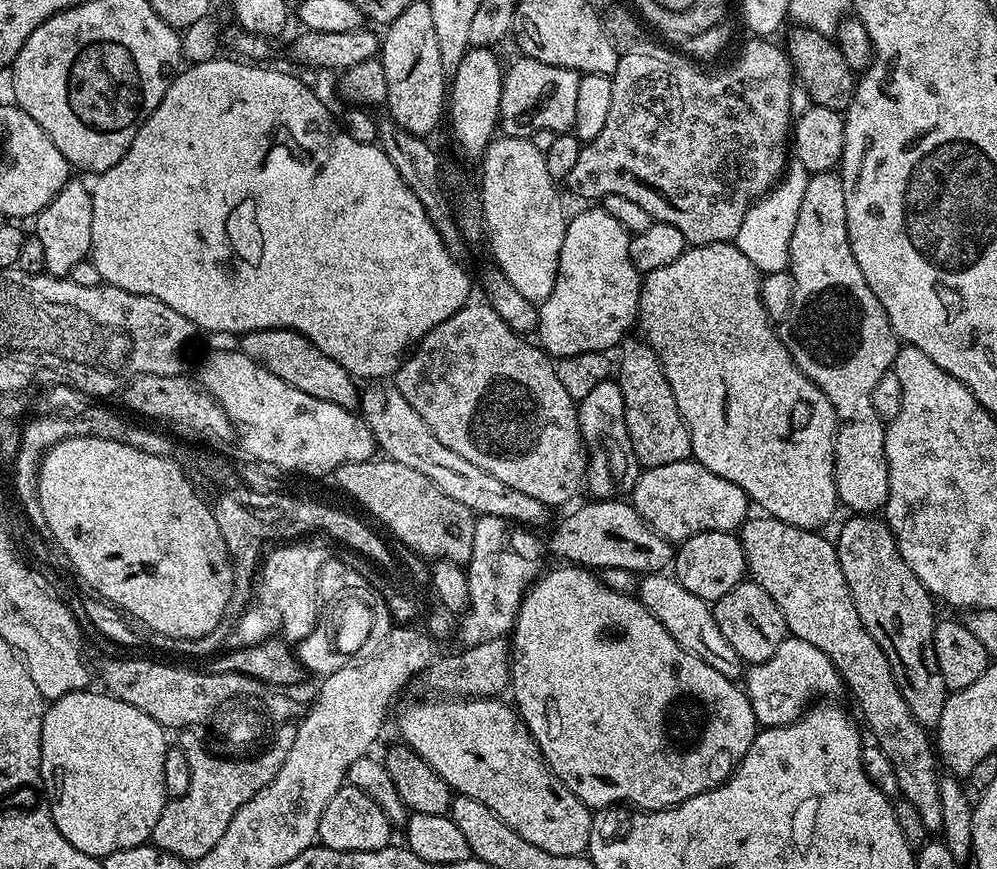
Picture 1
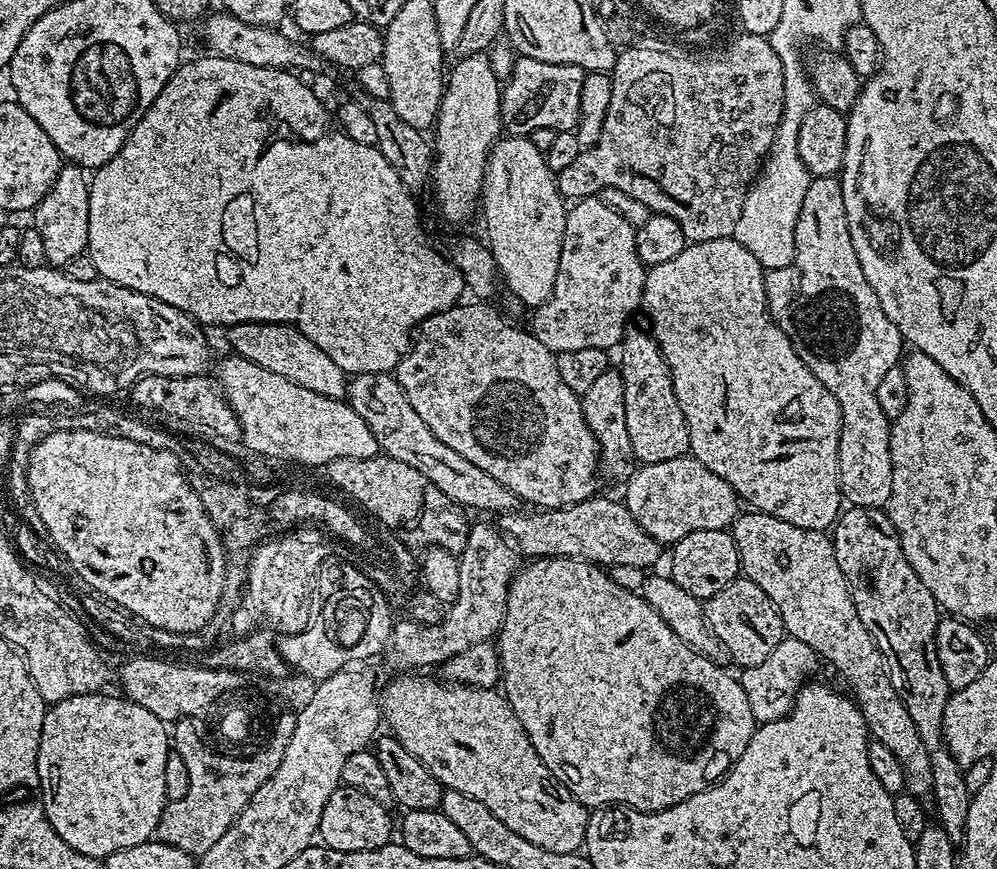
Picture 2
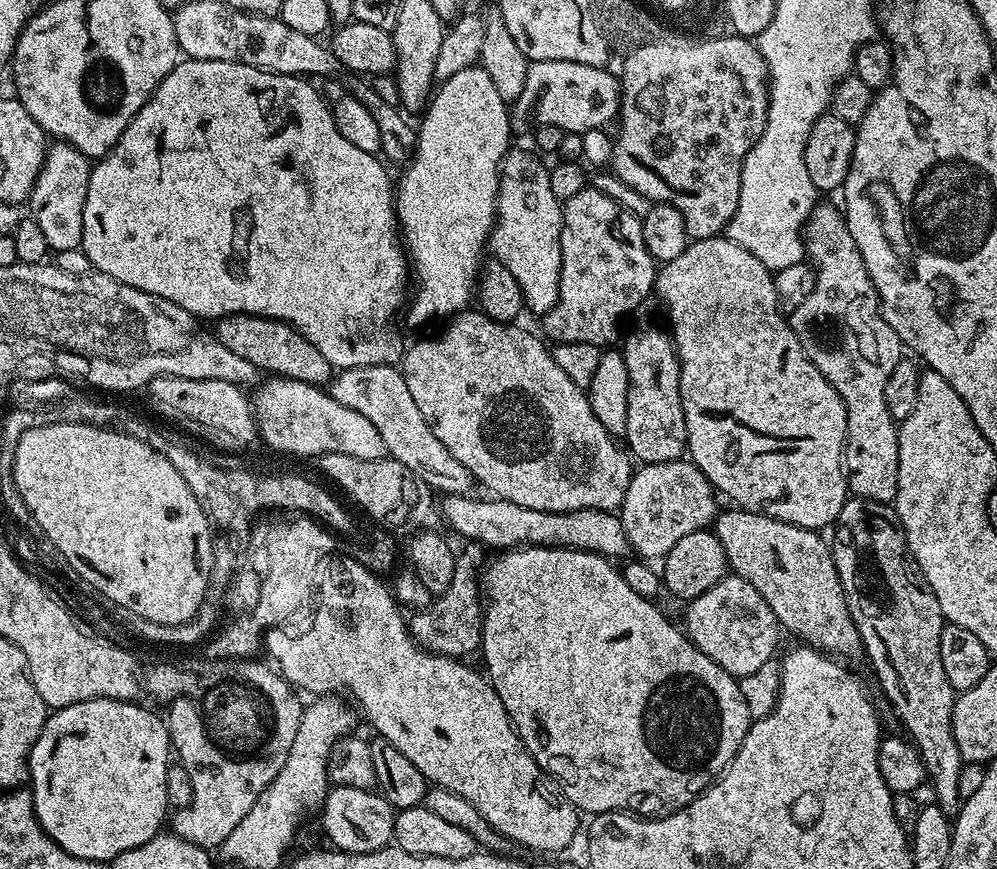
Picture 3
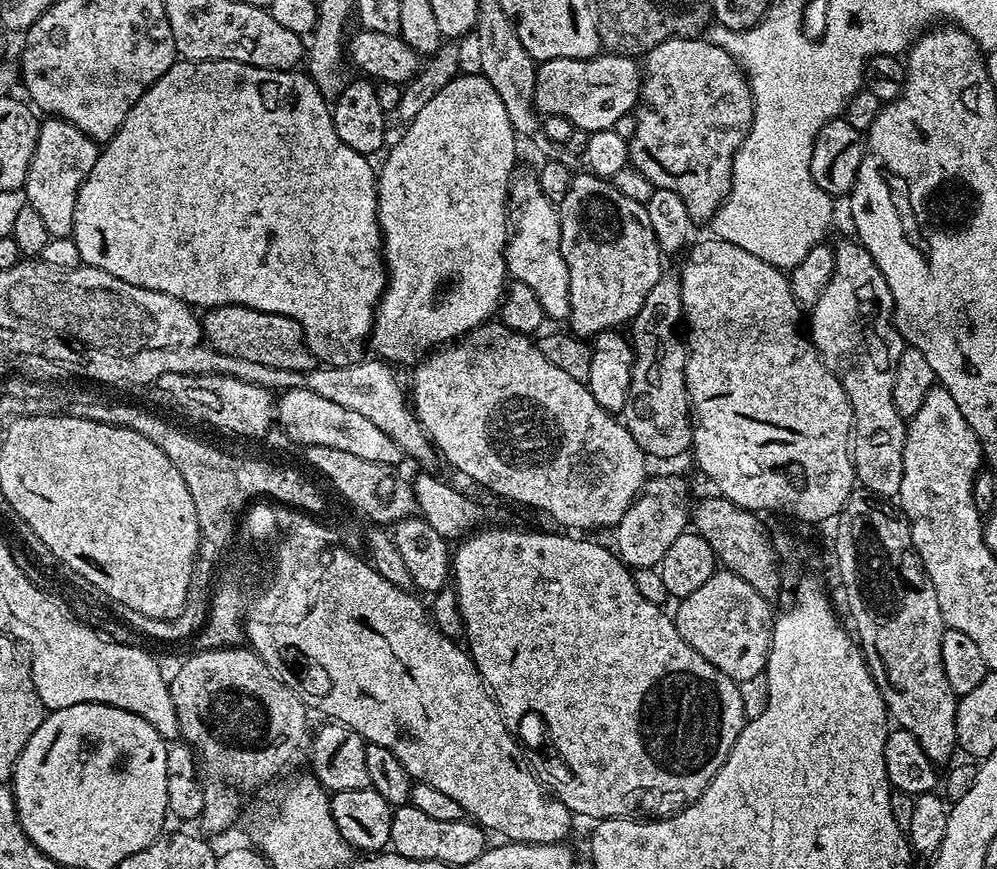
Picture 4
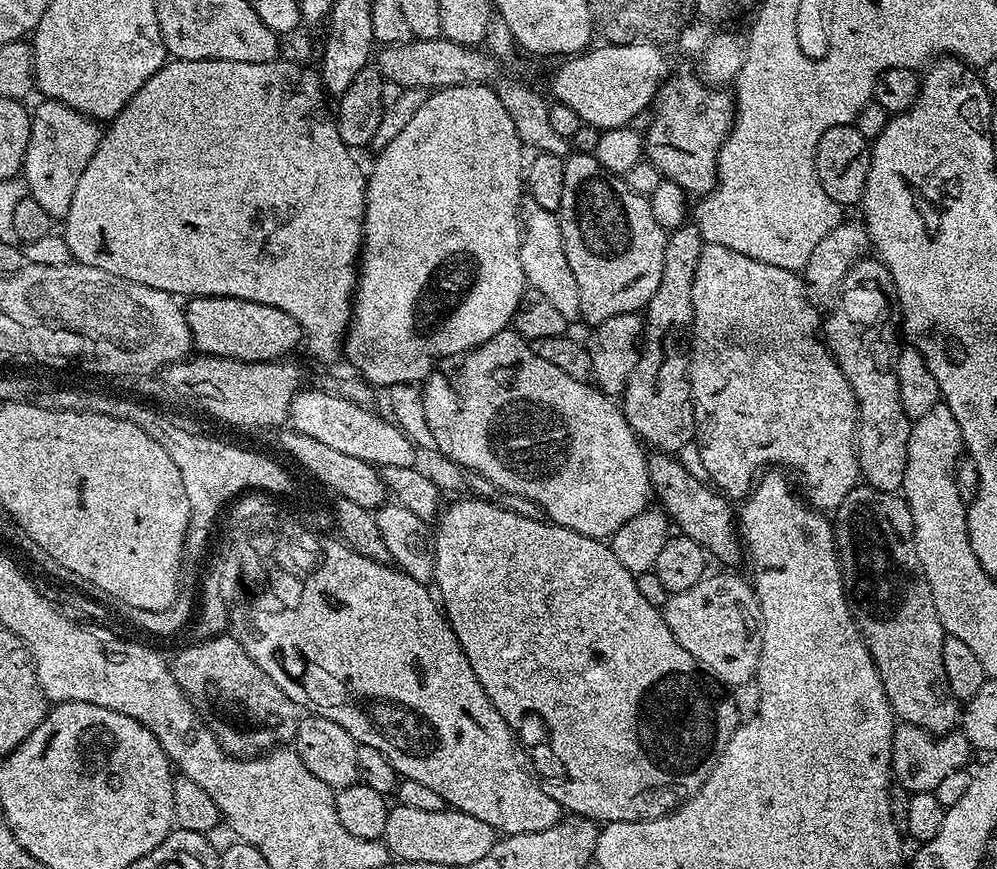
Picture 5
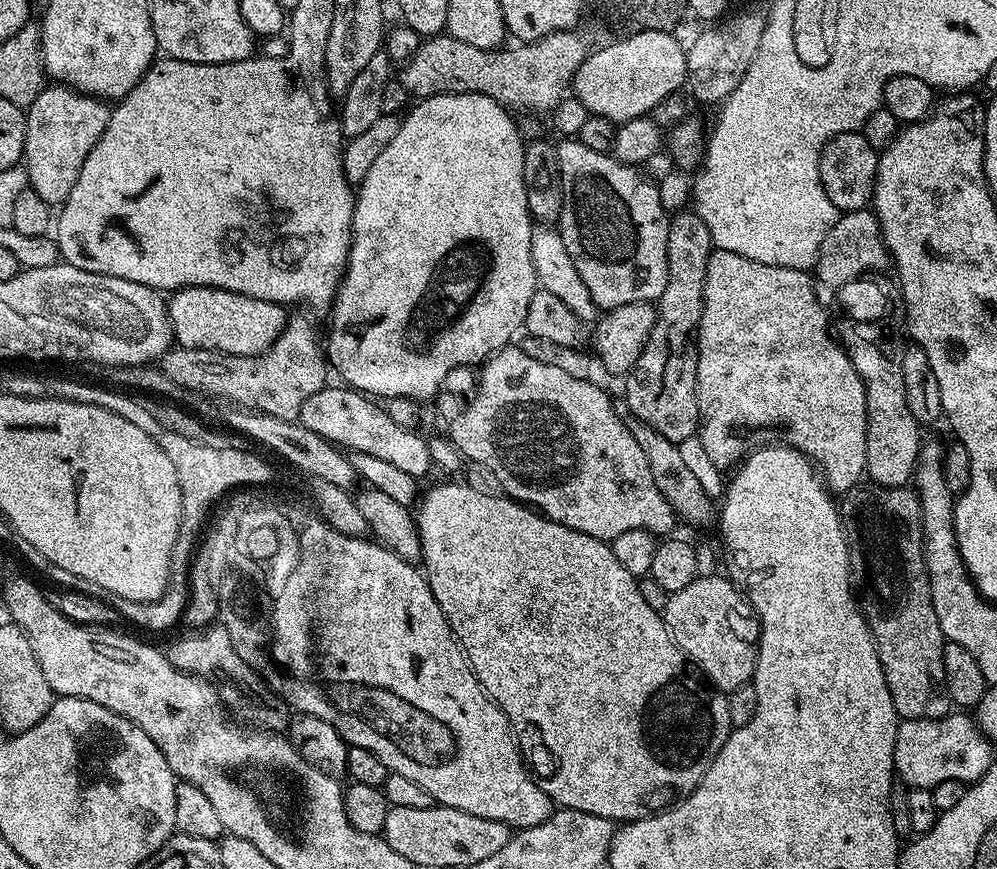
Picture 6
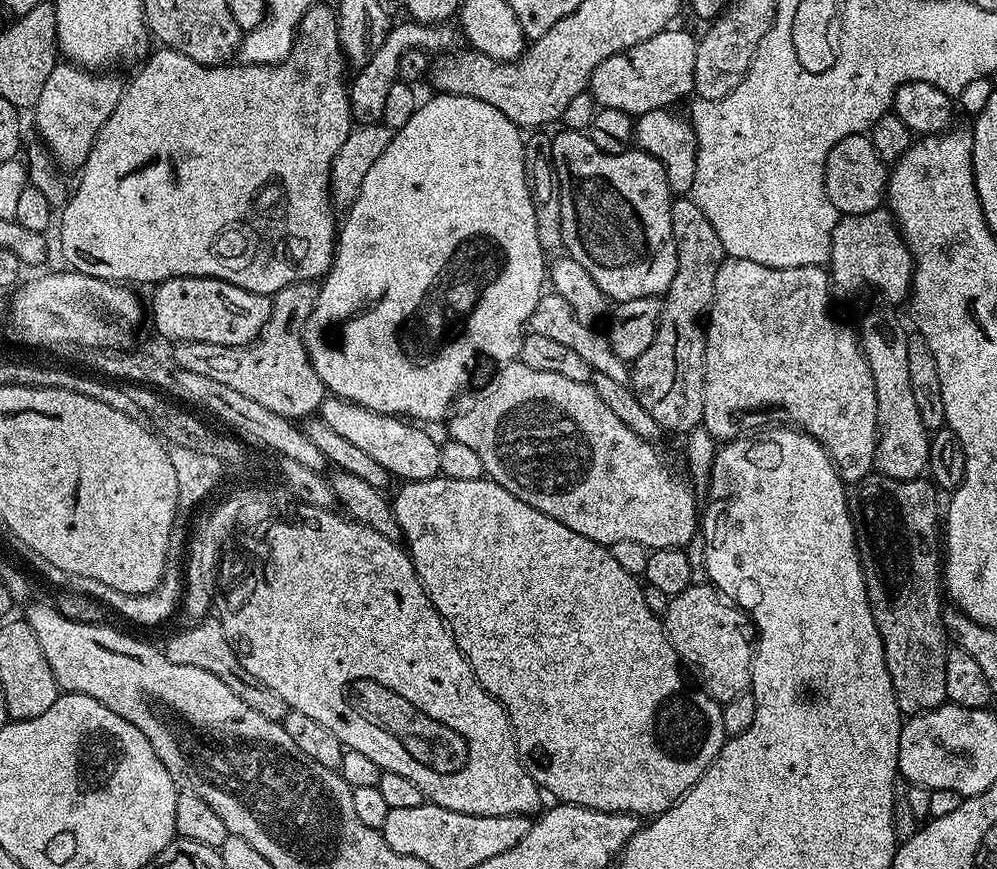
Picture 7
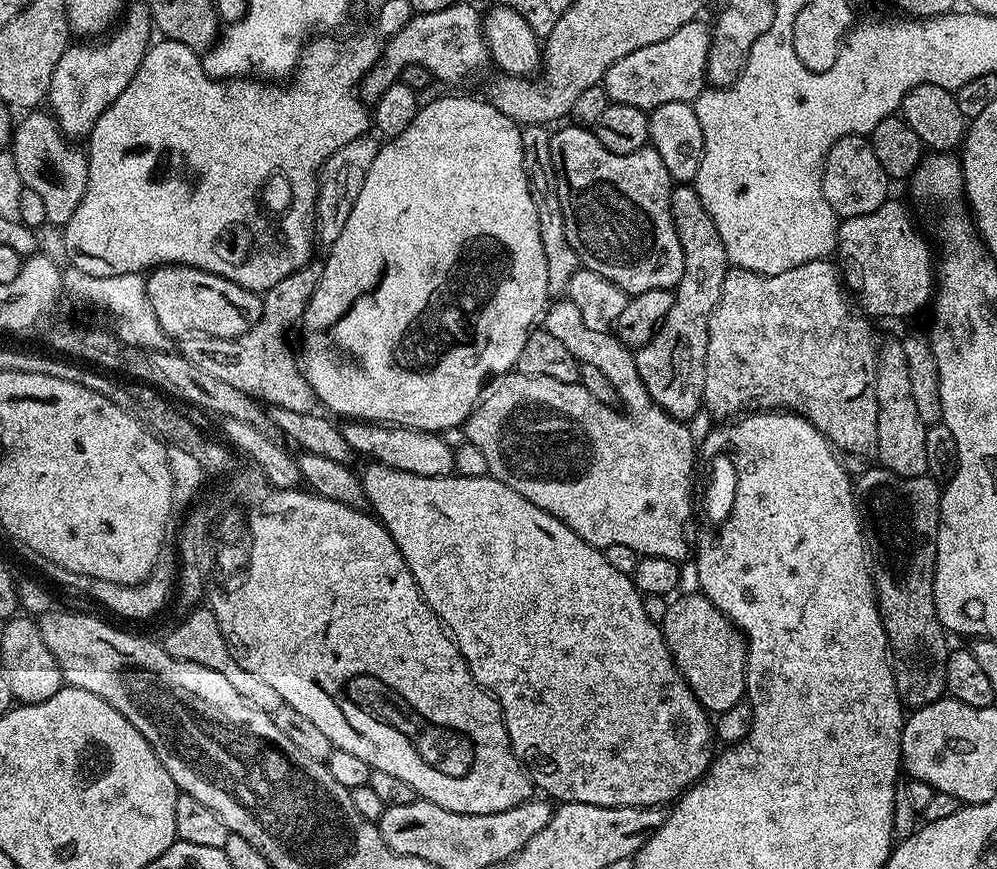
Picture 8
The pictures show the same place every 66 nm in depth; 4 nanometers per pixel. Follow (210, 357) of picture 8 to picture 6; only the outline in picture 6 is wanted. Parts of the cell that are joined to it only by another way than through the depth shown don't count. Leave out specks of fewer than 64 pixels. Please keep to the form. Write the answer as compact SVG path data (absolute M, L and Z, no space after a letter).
M289 315L286 327L280 333L276 343L268 351L257 356L235 356L225 352L214 350L202 350L201 348L174 347L169 353L164 354L158 361L158 368L166 370L168 376L172 376L179 385L186 384L192 387L205 387L216 392L224 392L226 399L233 405L250 408L253 412L265 412L271 416L277 416L283 420L299 421L302 406L306 404L306 398L318 394L329 383L330 368L322 355L322 348L316 345L316 336L312 328L300 316Z

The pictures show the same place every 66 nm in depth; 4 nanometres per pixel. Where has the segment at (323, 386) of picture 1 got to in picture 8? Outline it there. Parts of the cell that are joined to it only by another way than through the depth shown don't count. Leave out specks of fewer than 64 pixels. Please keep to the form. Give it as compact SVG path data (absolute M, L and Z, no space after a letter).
M161 264L151 269L144 285L150 306L154 306L160 324L164 324L164 329L175 338L197 334L214 338L238 338L254 327L264 312L264 301L257 293L218 274L203 272L185 264Z

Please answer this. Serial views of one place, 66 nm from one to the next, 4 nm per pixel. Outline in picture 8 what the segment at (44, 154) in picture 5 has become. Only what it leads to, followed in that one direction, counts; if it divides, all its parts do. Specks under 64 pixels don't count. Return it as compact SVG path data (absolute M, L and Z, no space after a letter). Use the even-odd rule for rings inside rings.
M142 2L129 3L123 9L117 32L109 31L101 44L94 42L72 42L58 58L46 97L47 107L55 116L58 126L69 138L87 137L102 114L130 86L130 78L138 74L142 58L148 53L154 40L154 25L150 10ZM80 43L80 44L76 44ZM52 107L52 108L51 108Z

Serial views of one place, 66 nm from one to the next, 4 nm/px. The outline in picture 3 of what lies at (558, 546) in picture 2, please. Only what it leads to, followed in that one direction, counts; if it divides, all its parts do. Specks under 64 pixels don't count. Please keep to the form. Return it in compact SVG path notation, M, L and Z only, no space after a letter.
M475 494L445 495L439 501L440 514L445 525L449 524L454 531L468 542L475 542L481 546L487 546L495 550L511 550L513 548L577 548L587 552L597 552L599 556L617 558L627 557L630 552L626 531L616 512L603 512L597 508L583 508L577 512L547 512L546 510L530 510L526 506L518 506L518 502L501 500L499 498L487 498L479 500Z

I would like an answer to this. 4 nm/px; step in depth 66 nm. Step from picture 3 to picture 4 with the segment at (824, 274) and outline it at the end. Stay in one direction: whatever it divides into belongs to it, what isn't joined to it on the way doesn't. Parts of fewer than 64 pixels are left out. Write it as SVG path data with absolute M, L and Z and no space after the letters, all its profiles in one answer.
M855 239L840 240L834 244L834 270L822 298L810 309L812 316L806 320L812 345L822 362L842 382L846 398L852 407L852 465L856 479L863 491L881 498L899 497L902 486L902 450L906 446L908 429L906 421L894 410L894 366L898 366L898 354L906 347L892 314L892 295L888 293L882 270L874 266L874 258Z

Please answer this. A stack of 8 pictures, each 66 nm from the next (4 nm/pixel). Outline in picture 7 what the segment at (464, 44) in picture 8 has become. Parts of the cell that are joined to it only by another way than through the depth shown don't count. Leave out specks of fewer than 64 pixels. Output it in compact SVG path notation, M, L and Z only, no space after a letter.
M411 18L405 21L405 24L393 23L388 29L382 46L372 51L365 64L355 69L356 77L353 80L351 77L348 84L348 100L352 104L353 121L360 124L375 124L380 120L382 106L386 106L386 90L397 79L396 71L402 54L413 50L419 50L425 54L443 54L457 47L458 32L451 23L418 24Z

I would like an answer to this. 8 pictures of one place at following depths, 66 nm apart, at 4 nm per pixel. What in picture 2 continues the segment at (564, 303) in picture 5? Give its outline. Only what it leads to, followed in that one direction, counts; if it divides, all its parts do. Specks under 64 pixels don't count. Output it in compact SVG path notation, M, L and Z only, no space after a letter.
M509 136L497 139L492 146L492 152L488 156L488 165L484 171L484 191L482 193L482 212L484 208L484 224L488 227L488 236L486 235L486 243L488 249L494 254L494 264L502 277L503 283L508 284L508 292L520 299L521 305L525 309L535 310L541 308L550 298L550 294L554 290L554 278L558 274L558 258L562 254L562 238L566 230L566 201L560 194L560 188L556 184L556 176L550 170L548 165L548 157L545 153L538 150L538 146L534 146L534 142L530 142L527 136Z

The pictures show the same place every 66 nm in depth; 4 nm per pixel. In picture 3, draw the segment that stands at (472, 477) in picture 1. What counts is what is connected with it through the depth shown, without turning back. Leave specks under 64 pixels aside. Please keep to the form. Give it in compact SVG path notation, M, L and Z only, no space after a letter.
M375 364L374 366L341 369L328 384L328 393L342 406L356 410L369 419L382 437L385 453L426 481L435 491L445 495L467 495L474 486L472 475L447 450L428 427L422 412L410 395L405 378L395 365Z

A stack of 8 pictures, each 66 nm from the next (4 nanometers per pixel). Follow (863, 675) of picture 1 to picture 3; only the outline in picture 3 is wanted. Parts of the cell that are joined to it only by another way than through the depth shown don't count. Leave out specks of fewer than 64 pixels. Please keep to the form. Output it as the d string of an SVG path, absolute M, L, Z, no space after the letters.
M739 506L724 508L715 519L714 531L718 542L722 542L726 550L729 569L750 582L750 586L754 586L754 590L766 598L766 606L774 610L774 618L785 633L793 632L805 645L818 648L844 662L856 660L859 656L861 659L865 655L864 643L848 609L829 541L825 537L823 540L819 531L775 520L773 516L764 516L760 512L747 512Z

